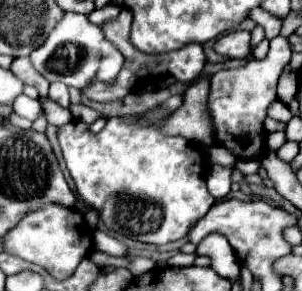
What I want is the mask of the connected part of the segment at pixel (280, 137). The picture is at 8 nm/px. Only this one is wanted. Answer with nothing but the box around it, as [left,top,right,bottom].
[265,131,285,151]

